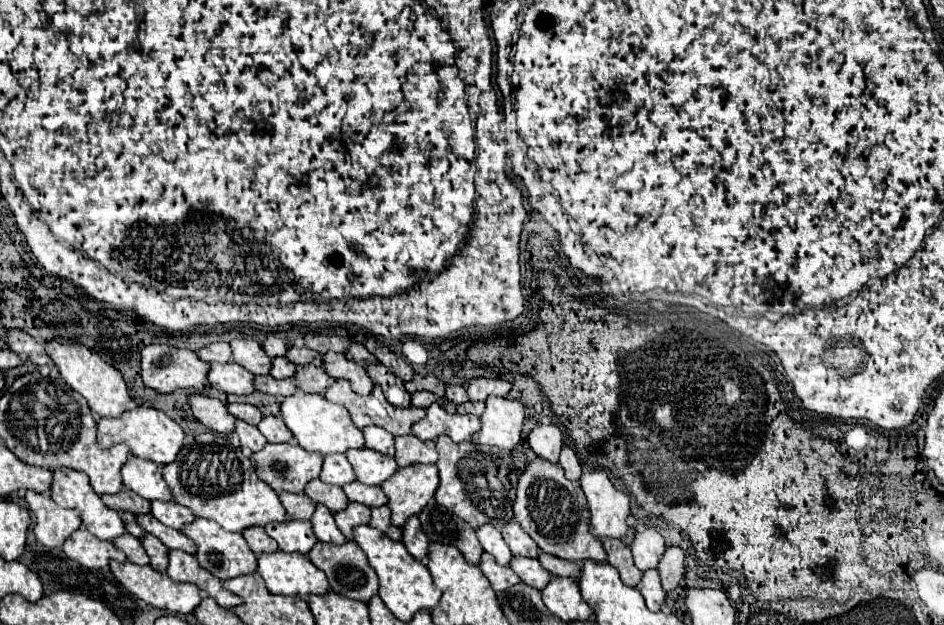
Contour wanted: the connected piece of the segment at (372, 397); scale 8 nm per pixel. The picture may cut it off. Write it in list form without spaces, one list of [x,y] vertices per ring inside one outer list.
[[[334,379],[334,383],[328,385],[326,391],[324,391],[324,399],[328,399],[330,403],[336,403],[336,405],[346,407],[348,413],[350,413],[350,417],[352,417],[352,421],[354,421],[354,425],[356,425],[358,429],[362,429],[362,427],[366,427],[366,425],[378,425],[378,427],[384,427],[384,429],[386,429],[388,433],[392,433],[394,437],[396,437],[396,435],[408,435],[412,423],[416,423],[418,419],[422,419],[422,415],[426,415],[424,409],[414,407],[414,405],[410,405],[410,407],[394,407],[394,405],[390,405],[390,403],[386,401],[386,397],[382,395],[380,385],[374,385],[372,393],[366,395],[366,397],[364,397],[364,395],[358,395],[358,393],[352,391],[350,381],[346,381],[346,379]]]

